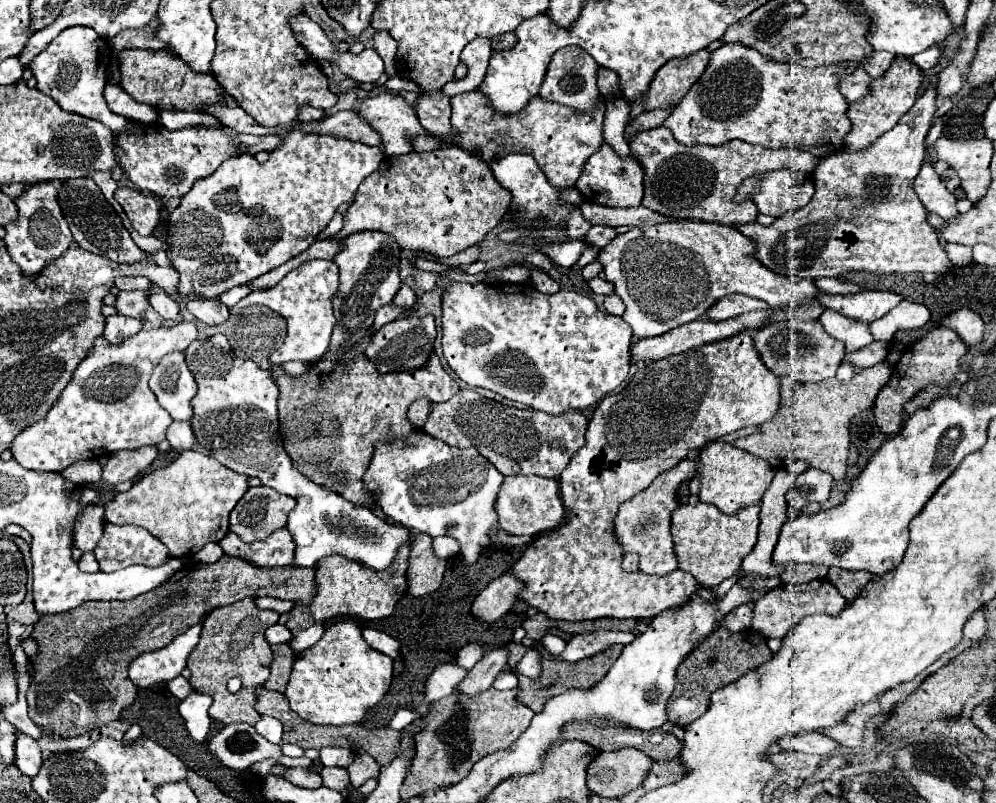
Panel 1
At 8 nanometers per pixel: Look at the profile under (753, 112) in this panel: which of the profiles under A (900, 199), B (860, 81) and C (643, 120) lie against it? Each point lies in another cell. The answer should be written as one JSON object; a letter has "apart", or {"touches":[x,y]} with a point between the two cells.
{"A":{"touches":[831,153]},"B":{"touches":[839,86]},"C":{"touches":[667,116]}}

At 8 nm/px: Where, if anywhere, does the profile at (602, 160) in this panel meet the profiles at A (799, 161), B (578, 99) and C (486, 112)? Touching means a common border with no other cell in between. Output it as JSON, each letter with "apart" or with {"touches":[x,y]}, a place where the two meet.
{"A":{"touches":[644,174]},"B":"apart","C":{"touches":[586,161]}}

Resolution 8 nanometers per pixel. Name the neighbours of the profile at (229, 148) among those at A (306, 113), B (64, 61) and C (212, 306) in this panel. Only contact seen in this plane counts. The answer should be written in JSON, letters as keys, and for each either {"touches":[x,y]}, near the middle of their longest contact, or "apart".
{"A":"apart","B":{"touches":[123,130]},"C":"apart"}

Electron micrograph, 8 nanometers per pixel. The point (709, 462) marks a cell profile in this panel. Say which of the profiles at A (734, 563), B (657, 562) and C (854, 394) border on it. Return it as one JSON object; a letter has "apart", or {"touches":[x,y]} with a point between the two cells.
{"A":{"touches":[727,513]},"B":{"touches":[696,467]},"C":{"touches":[755,456]}}

